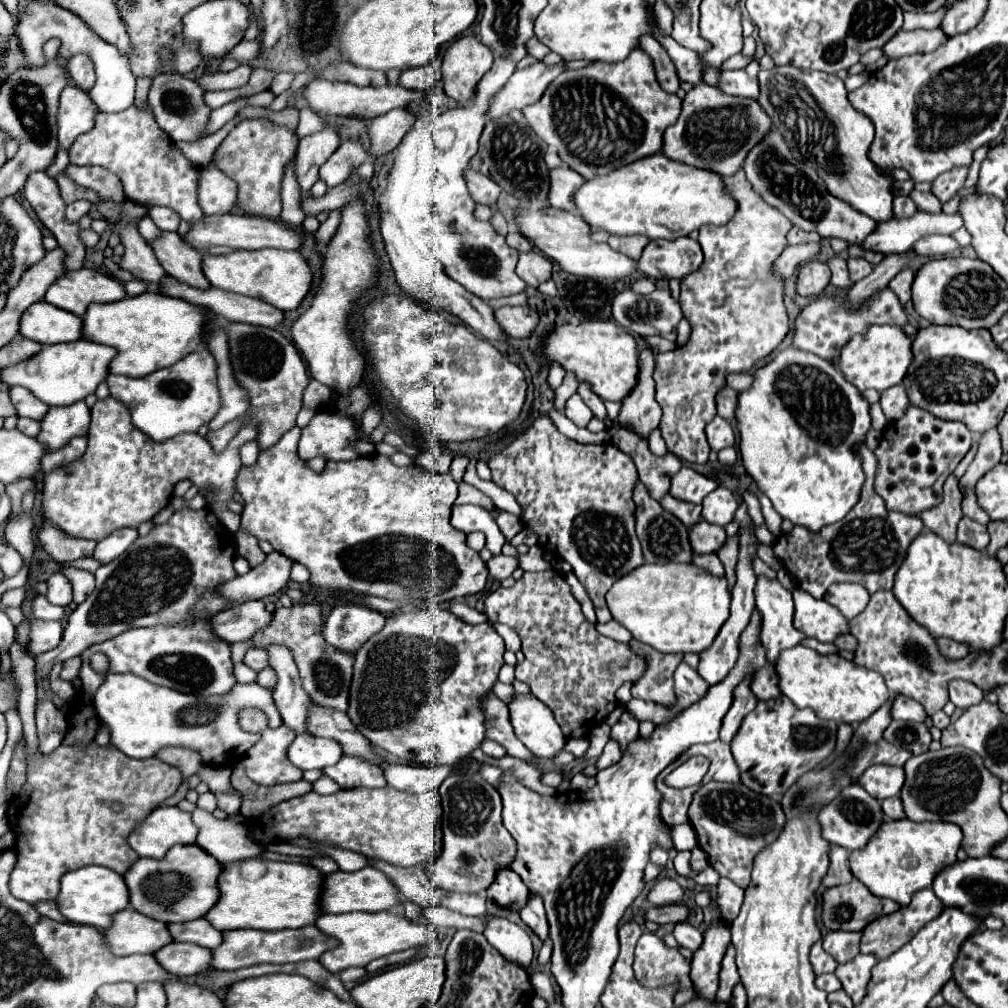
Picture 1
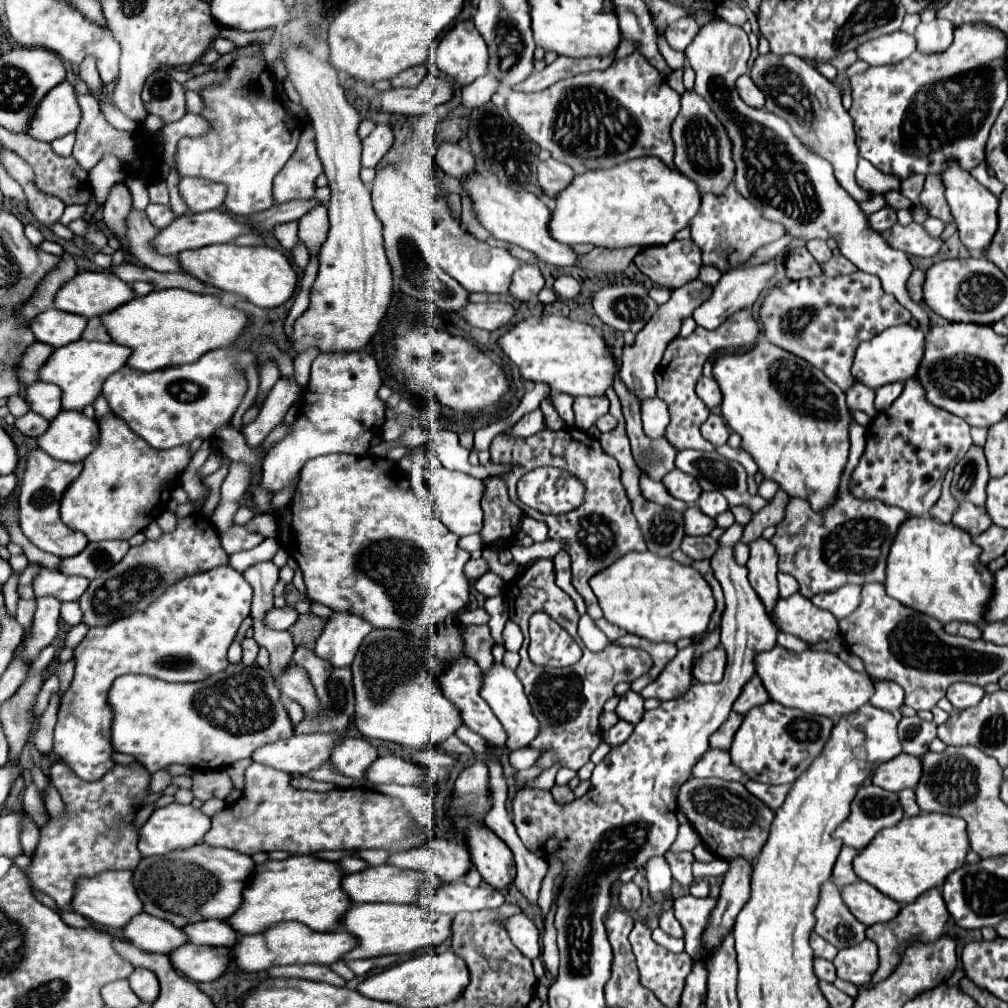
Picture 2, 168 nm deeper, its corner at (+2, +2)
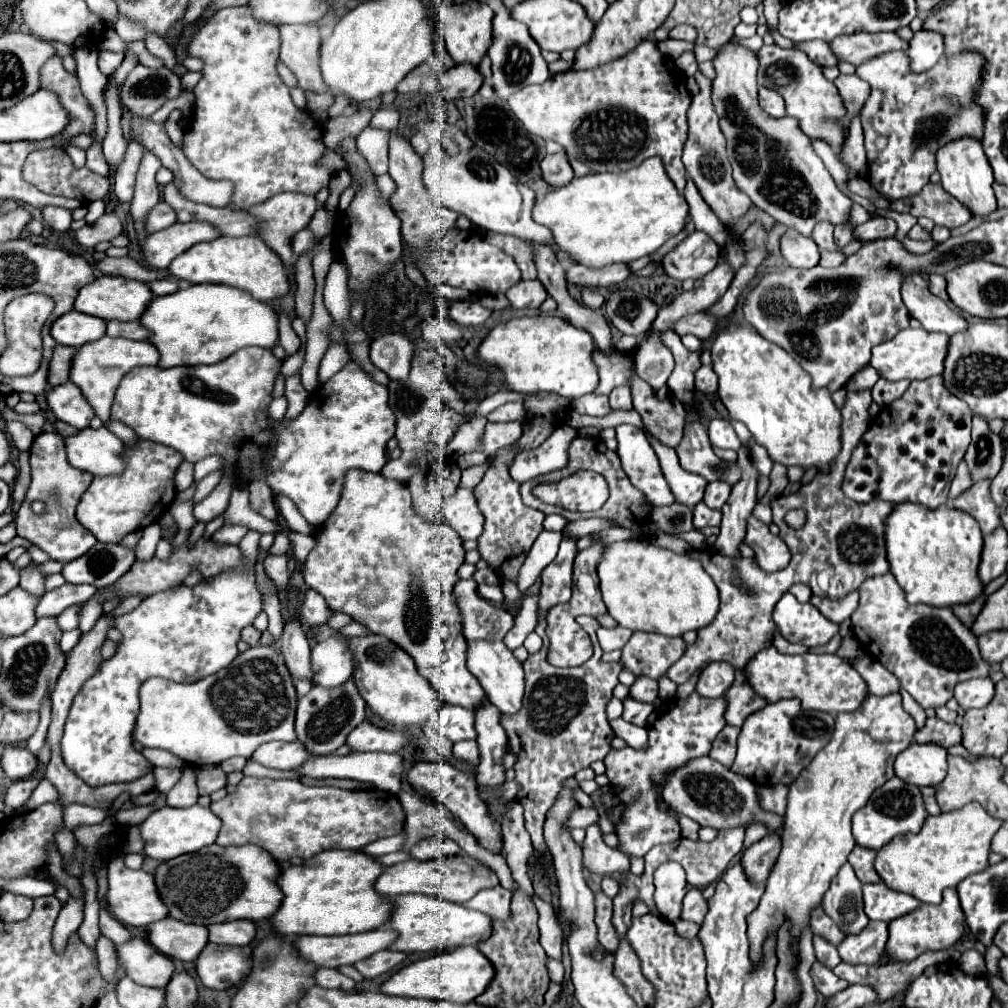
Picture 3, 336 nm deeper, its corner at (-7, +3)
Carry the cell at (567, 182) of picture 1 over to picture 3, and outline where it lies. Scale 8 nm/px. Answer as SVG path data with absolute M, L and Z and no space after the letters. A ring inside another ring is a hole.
M564 151L546 155L542 159L540 167L542 167L542 179L552 187L562 187L574 179L574 171L572 171L568 155Z

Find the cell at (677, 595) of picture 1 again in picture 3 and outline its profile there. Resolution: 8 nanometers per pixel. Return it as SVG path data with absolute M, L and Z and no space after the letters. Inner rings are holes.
M644 539L606 543L598 563L600 591L608 613L620 627L654 631L666 637L702 629L718 613L718 589L696 559L656 547Z

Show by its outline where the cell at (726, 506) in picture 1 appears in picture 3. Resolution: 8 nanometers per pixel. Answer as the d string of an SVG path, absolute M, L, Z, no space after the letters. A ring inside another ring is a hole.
M712 481L706 485L704 491L704 503L710 509L720 509L730 497L730 485L726 485L726 481Z

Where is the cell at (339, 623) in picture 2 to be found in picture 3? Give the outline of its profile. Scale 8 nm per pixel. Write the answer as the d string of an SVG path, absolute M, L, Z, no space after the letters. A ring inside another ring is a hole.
M336 633L328 641L318 643L310 655L312 663L312 681L314 685L334 689L344 685L352 677L354 663L350 661L350 649L342 641L342 635Z

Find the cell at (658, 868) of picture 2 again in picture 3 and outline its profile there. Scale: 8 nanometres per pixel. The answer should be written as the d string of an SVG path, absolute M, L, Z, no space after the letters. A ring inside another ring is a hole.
M666 861L654 873L656 907L668 921L678 921L682 913L682 899L688 893L686 875L680 863Z

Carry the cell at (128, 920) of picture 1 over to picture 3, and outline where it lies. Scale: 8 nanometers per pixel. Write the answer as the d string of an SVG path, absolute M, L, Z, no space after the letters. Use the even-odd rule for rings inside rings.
M166 917L148 927L148 939L160 953L166 953L172 959L196 961L208 943L208 929Z

